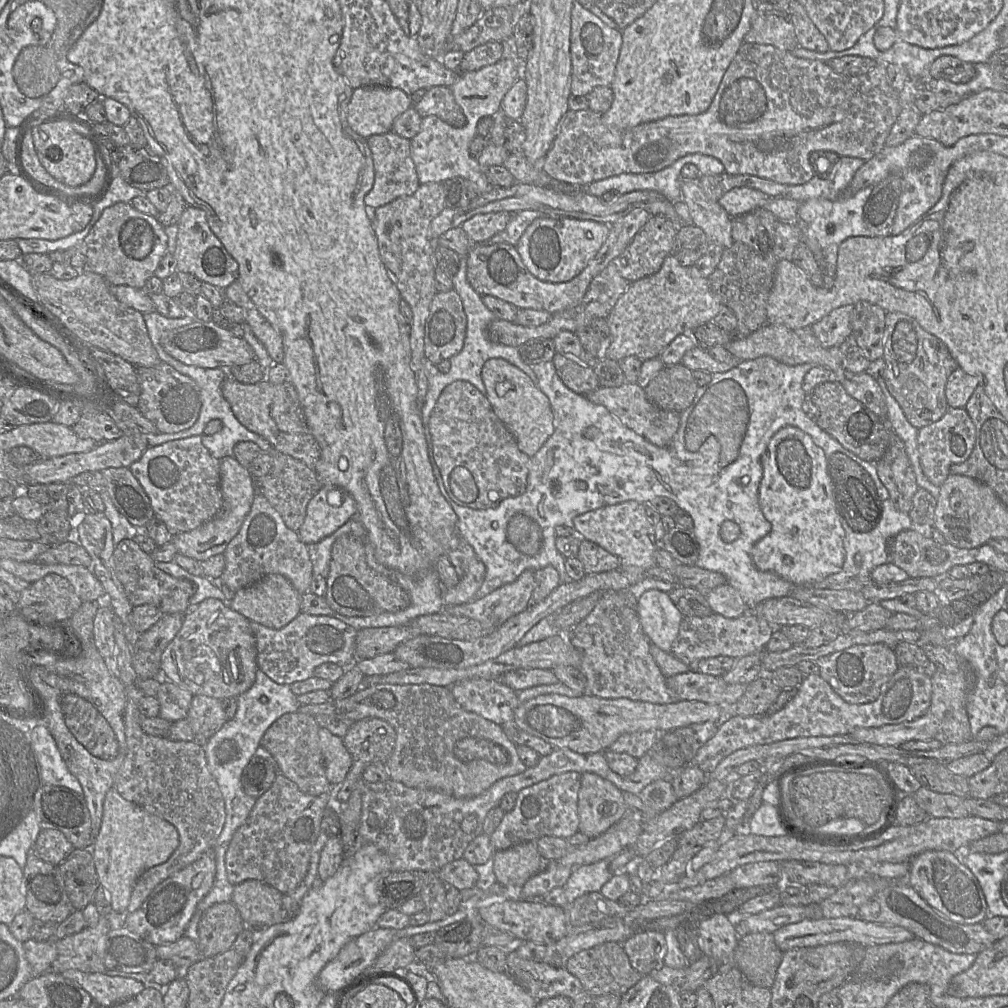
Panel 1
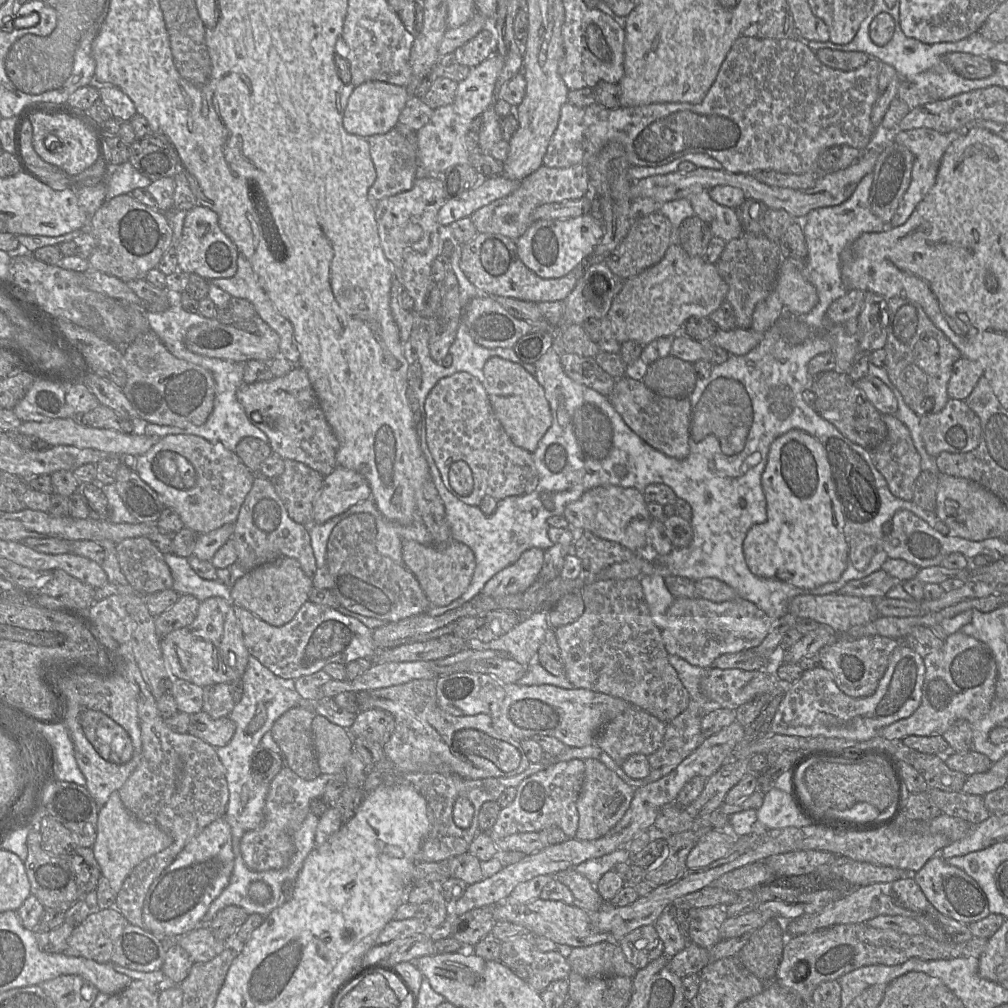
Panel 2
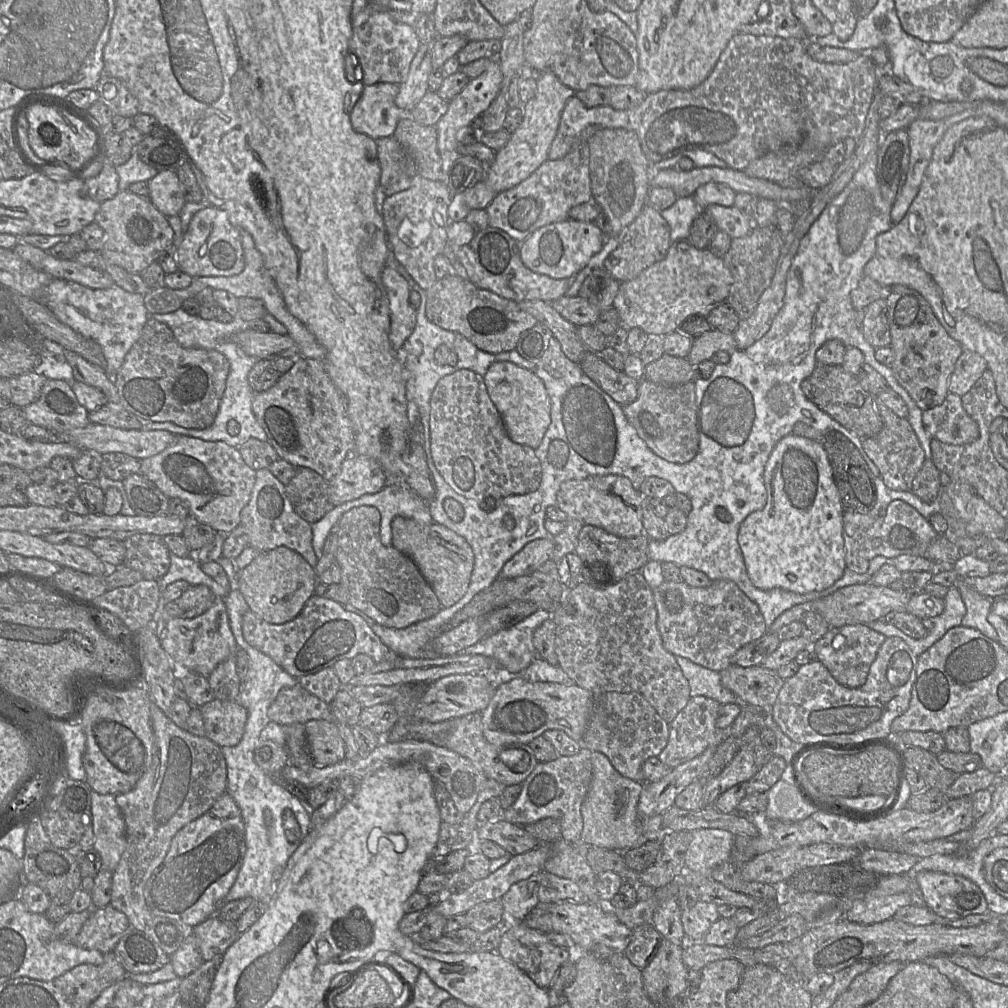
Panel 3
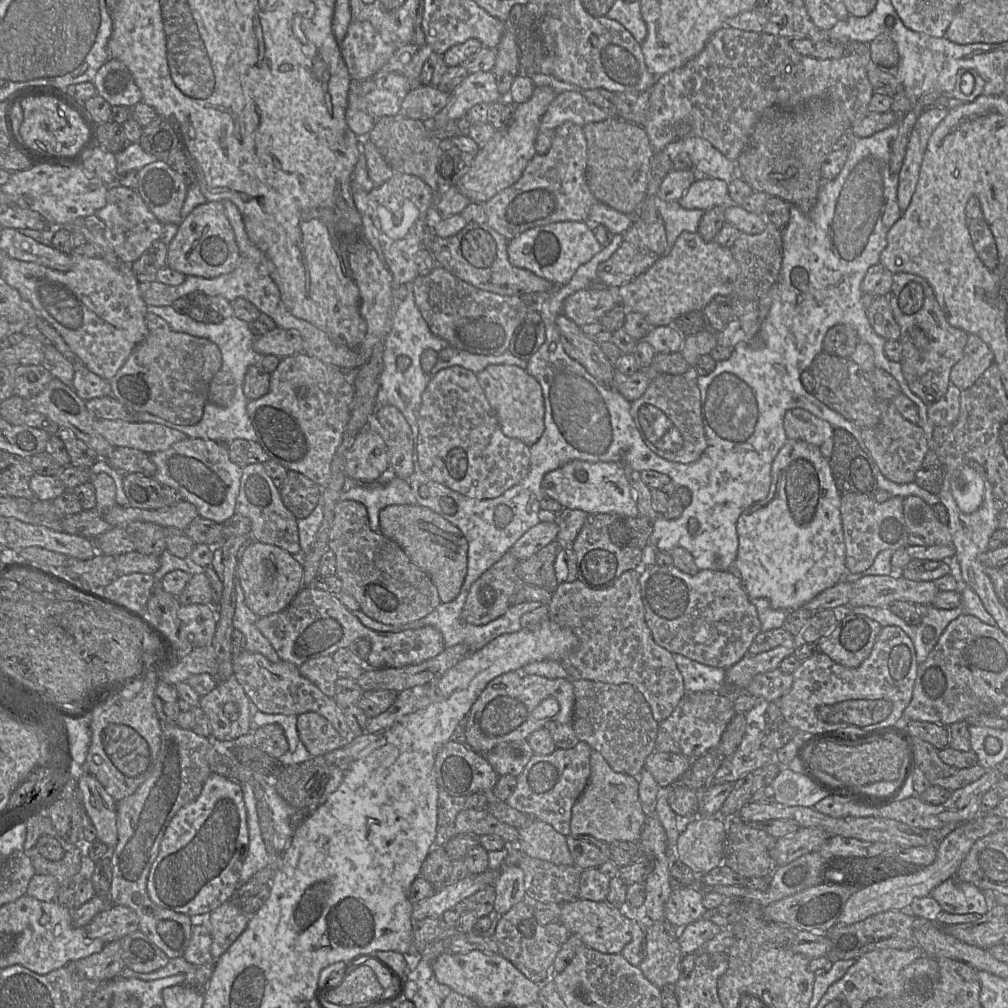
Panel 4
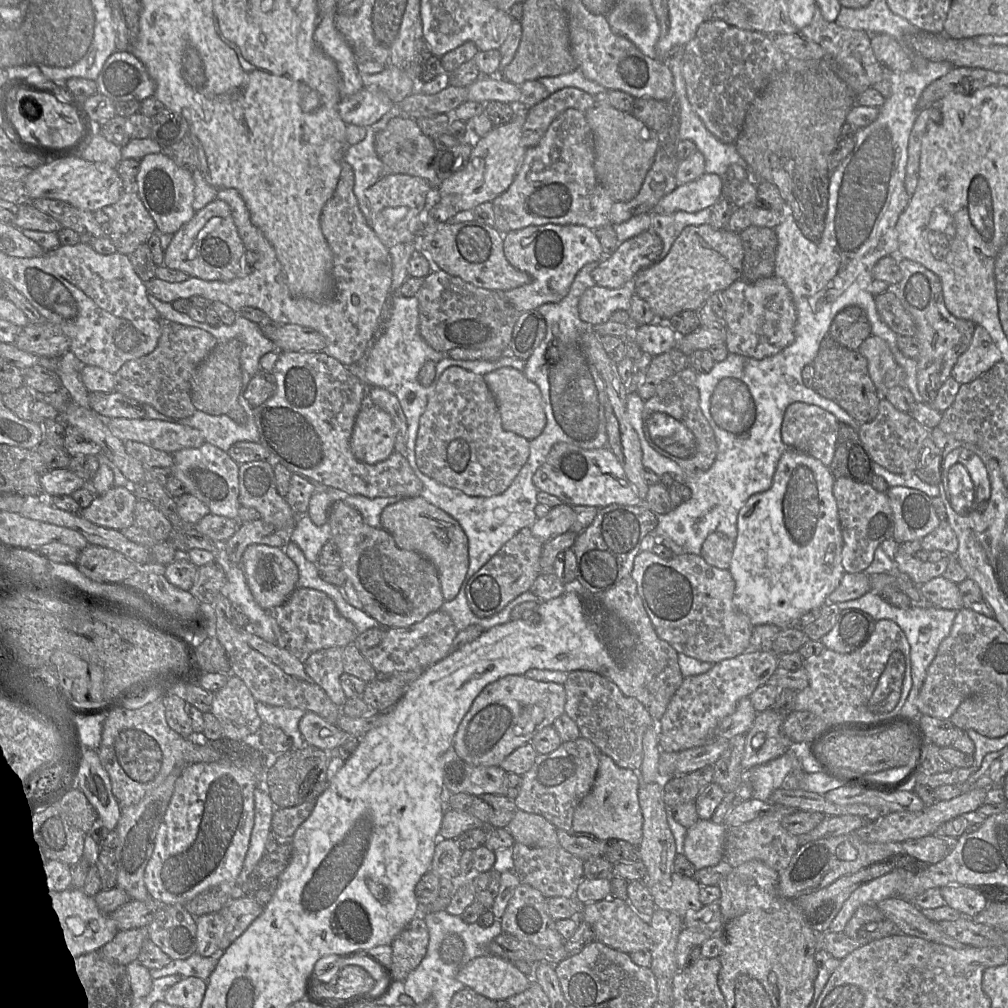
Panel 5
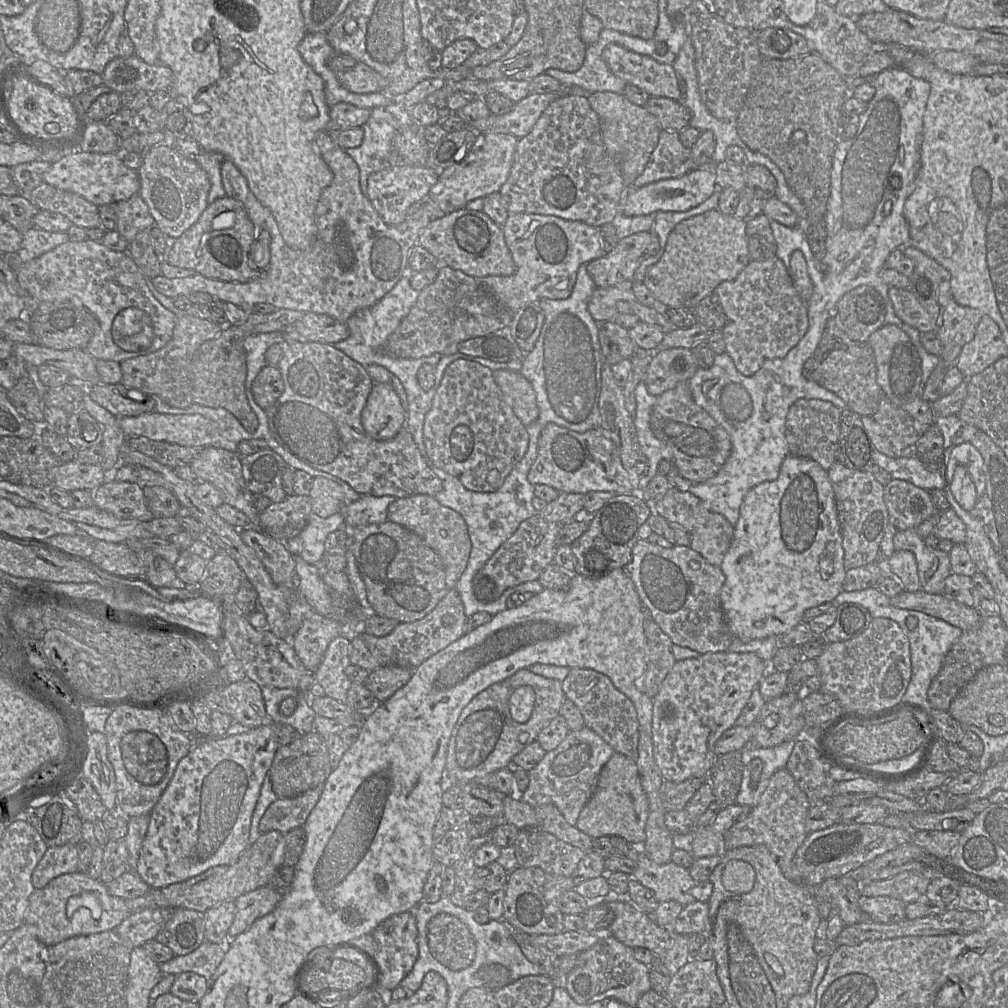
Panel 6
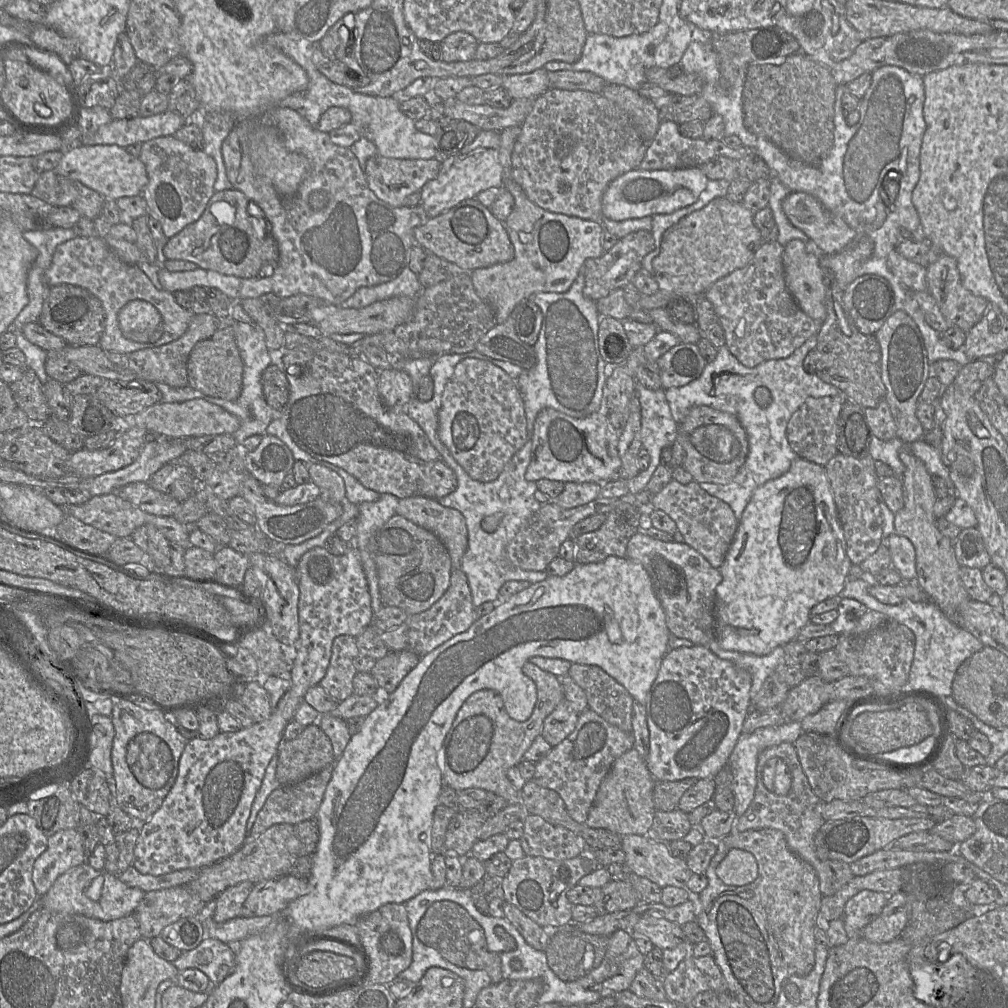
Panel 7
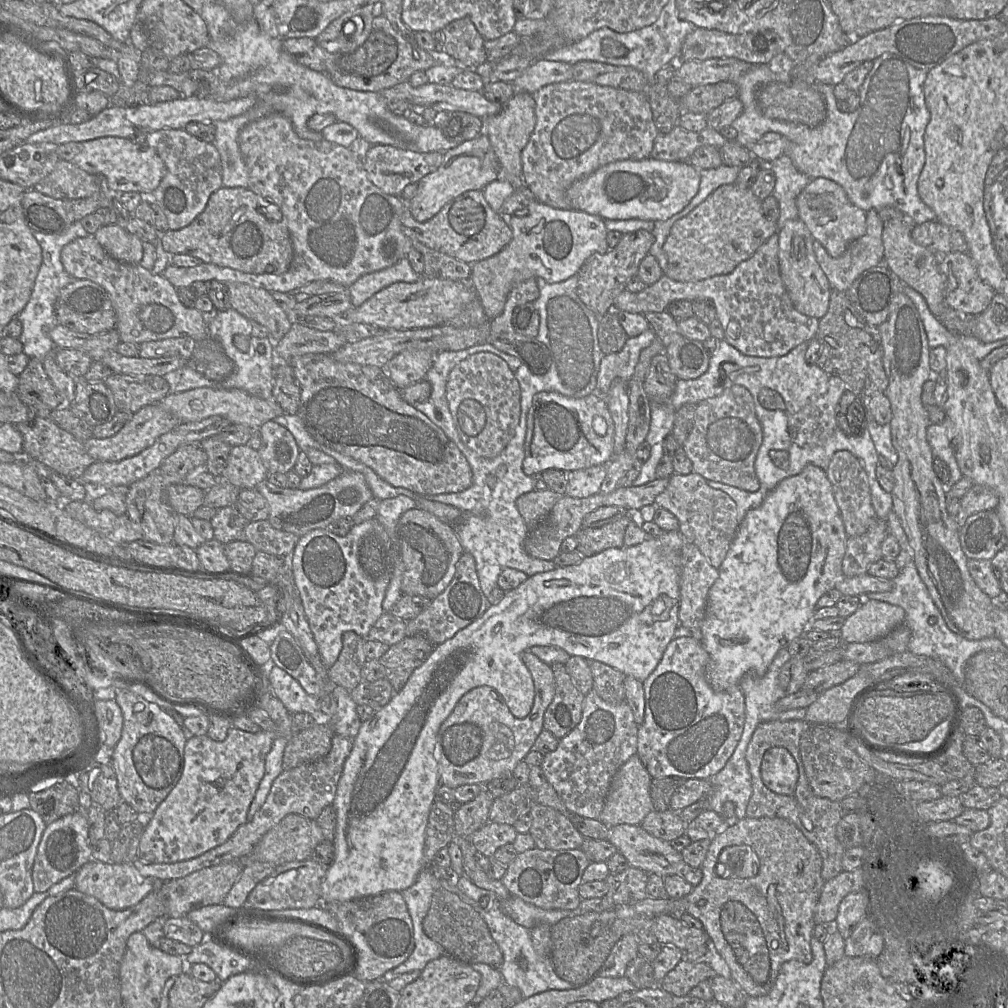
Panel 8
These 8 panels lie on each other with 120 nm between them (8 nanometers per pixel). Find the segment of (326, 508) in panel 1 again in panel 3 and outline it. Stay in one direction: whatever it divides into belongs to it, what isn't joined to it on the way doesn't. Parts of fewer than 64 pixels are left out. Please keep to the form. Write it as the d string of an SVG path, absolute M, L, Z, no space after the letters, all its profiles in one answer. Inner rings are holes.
M352 453L328 482L327 501L330 507L335 507L362 495L374 494L385 485L386 477L377 461Z

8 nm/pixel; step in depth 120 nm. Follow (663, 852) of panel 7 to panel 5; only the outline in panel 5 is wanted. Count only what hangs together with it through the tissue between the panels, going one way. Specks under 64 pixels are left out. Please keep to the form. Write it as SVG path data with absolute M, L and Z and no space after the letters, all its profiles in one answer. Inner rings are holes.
M673 872L667 882L647 887L653 896L655 908L673 912L682 918L703 906L699 899L701 885L694 877Z

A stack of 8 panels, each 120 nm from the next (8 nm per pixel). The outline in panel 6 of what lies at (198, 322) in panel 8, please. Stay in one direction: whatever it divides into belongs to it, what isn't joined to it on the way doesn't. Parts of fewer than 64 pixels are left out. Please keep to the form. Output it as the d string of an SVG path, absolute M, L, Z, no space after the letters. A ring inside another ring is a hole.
M87 239L81 242L72 242L68 240L67 242L55 247L49 252L32 259L29 262L22 263L18 259L8 260L11 268L14 270L17 281L20 288L25 294L29 297L29 311L35 304L40 302L63 302L63 301L80 301L94 316L99 322L98 331L93 335L89 343L87 344L85 350L96 360L108 360L115 361L118 363L123 362L124 360L135 358L142 355L147 355L153 353L163 346L165 346L168 341L172 338L173 330L175 328L178 316L173 312L166 309L152 294L146 283L146 277L143 275L139 267L136 265L134 260L130 257L127 252L112 251L105 247L101 242L93 241Z

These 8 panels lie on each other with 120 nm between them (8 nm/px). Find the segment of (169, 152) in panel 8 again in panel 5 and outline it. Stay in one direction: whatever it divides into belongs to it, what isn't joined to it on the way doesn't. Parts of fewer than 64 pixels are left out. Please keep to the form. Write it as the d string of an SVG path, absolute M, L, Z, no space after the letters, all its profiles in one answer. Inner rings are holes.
M163 152L146 155L140 161L133 189L155 221L157 230L163 234L174 235L195 215L193 209L195 183L192 172L178 167Z

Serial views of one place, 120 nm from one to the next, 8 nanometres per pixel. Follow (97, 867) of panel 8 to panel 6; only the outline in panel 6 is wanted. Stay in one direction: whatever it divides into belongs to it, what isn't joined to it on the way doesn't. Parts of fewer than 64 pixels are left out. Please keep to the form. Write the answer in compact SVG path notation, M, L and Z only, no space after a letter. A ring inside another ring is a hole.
M76 871L52 879L42 889L35 889L28 899L24 923L32 928L41 943L51 946L74 936L113 930L130 914L125 899L112 896L99 879Z

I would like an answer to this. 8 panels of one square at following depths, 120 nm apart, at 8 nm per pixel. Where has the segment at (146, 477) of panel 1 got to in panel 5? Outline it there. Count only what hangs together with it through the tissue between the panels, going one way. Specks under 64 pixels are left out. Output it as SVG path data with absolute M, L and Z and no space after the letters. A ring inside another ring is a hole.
M205 441L200 447L185 448L174 452L171 475L182 482L186 493L190 493L209 508L210 513L237 519L240 503L239 465L228 452Z

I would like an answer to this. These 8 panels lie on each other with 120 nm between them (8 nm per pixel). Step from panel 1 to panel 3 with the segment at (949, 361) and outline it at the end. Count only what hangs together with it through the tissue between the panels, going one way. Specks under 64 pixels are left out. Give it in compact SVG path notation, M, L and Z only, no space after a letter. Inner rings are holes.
M893 285L886 302L891 336L889 346L894 352L890 366L893 375L922 412L932 409L944 402L949 392L950 375L964 348L948 335L930 304L918 291L905 285Z

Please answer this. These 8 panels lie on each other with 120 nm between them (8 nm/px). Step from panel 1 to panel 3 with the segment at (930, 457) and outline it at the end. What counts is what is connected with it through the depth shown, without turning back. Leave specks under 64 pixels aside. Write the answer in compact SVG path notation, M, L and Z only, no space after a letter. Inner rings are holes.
M948 392L944 402L922 413L922 424L931 439L950 445L965 445L979 436L977 423L962 406L961 397Z

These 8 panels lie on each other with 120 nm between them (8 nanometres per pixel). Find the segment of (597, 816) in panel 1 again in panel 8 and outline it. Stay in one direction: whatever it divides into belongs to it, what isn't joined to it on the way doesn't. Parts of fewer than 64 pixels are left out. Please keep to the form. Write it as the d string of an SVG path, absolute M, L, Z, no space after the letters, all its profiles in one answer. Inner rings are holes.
M638 754L631 756L612 778L599 820L607 827L619 824L641 825L645 816L654 810L650 794L652 777Z

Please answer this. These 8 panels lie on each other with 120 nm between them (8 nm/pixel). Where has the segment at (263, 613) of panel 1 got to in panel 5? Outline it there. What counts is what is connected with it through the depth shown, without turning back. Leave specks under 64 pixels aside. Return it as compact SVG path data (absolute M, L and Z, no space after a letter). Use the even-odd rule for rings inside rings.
M251 544L242 554L240 567L254 600L266 611L271 611L281 605L297 587L298 568L285 553L284 548Z

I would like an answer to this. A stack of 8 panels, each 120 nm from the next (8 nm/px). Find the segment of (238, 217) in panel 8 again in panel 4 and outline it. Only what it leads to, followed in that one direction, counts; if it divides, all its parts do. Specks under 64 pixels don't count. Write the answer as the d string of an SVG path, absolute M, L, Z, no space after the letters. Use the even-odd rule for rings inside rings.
M220 201L206 202L196 207L179 224L175 237L168 245L167 267L185 276L216 278L234 271L239 261L240 254L235 234Z

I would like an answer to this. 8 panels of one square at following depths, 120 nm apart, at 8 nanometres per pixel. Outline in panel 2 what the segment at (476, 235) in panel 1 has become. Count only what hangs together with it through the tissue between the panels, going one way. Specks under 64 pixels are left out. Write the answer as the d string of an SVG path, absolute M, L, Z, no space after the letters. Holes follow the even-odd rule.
M577 164L567 168L542 165L525 177L519 187L506 197L478 209L470 216L478 233L495 233L517 240L532 224L533 211L544 204L581 199L591 194L588 166Z

